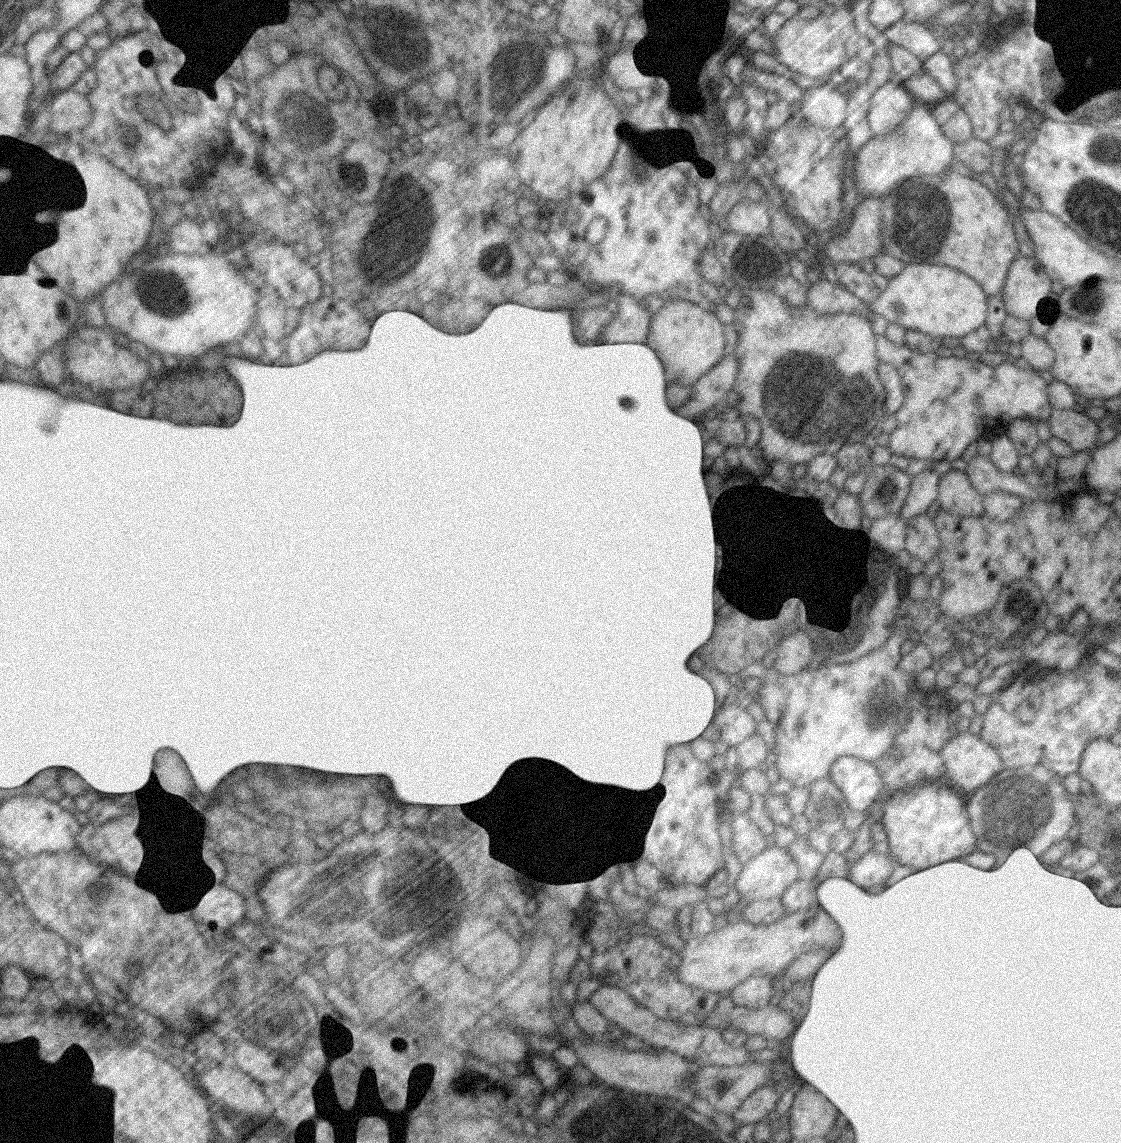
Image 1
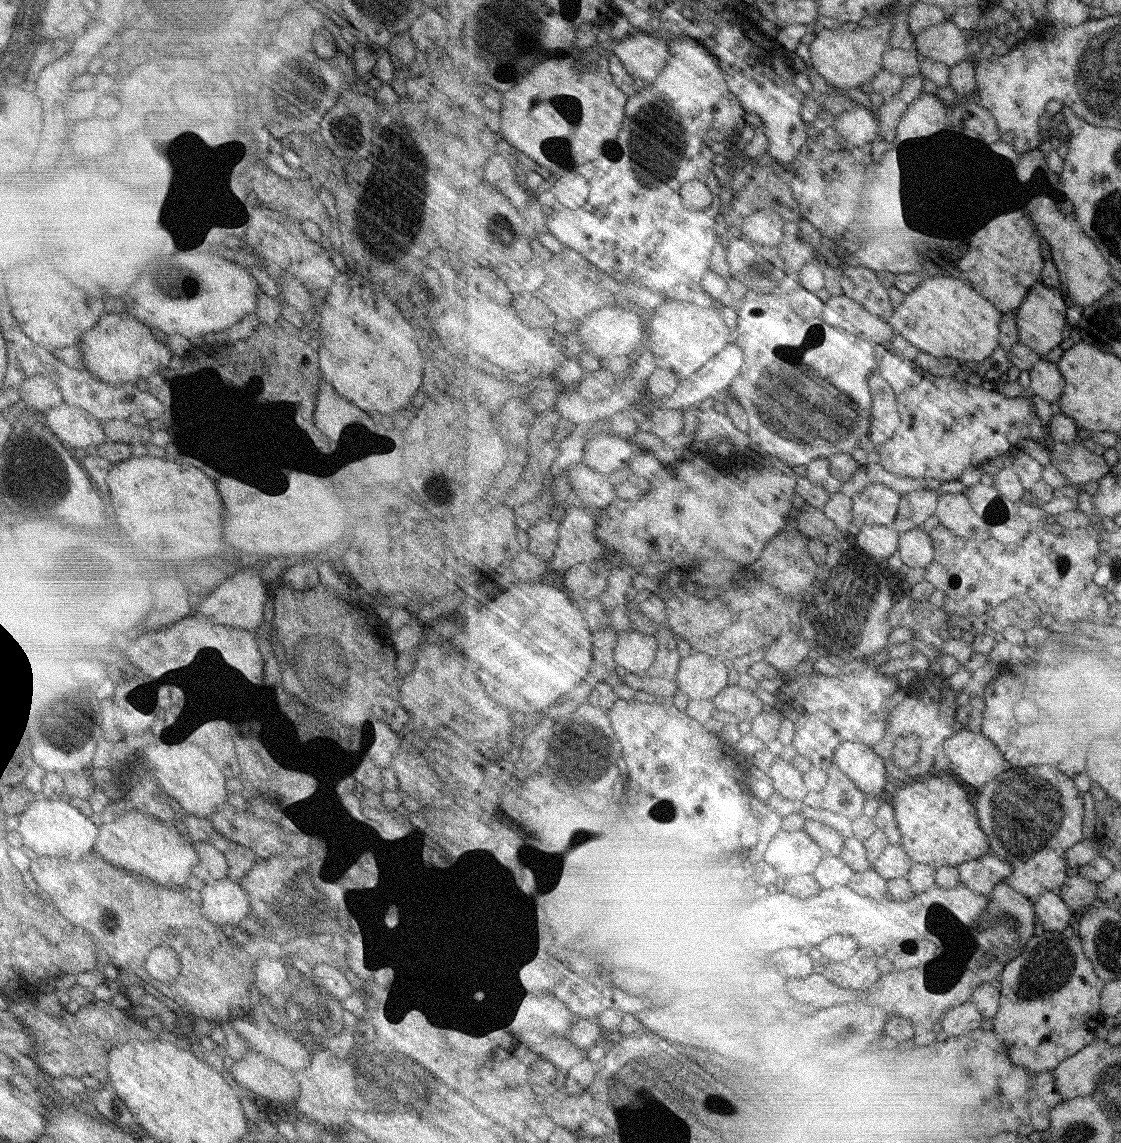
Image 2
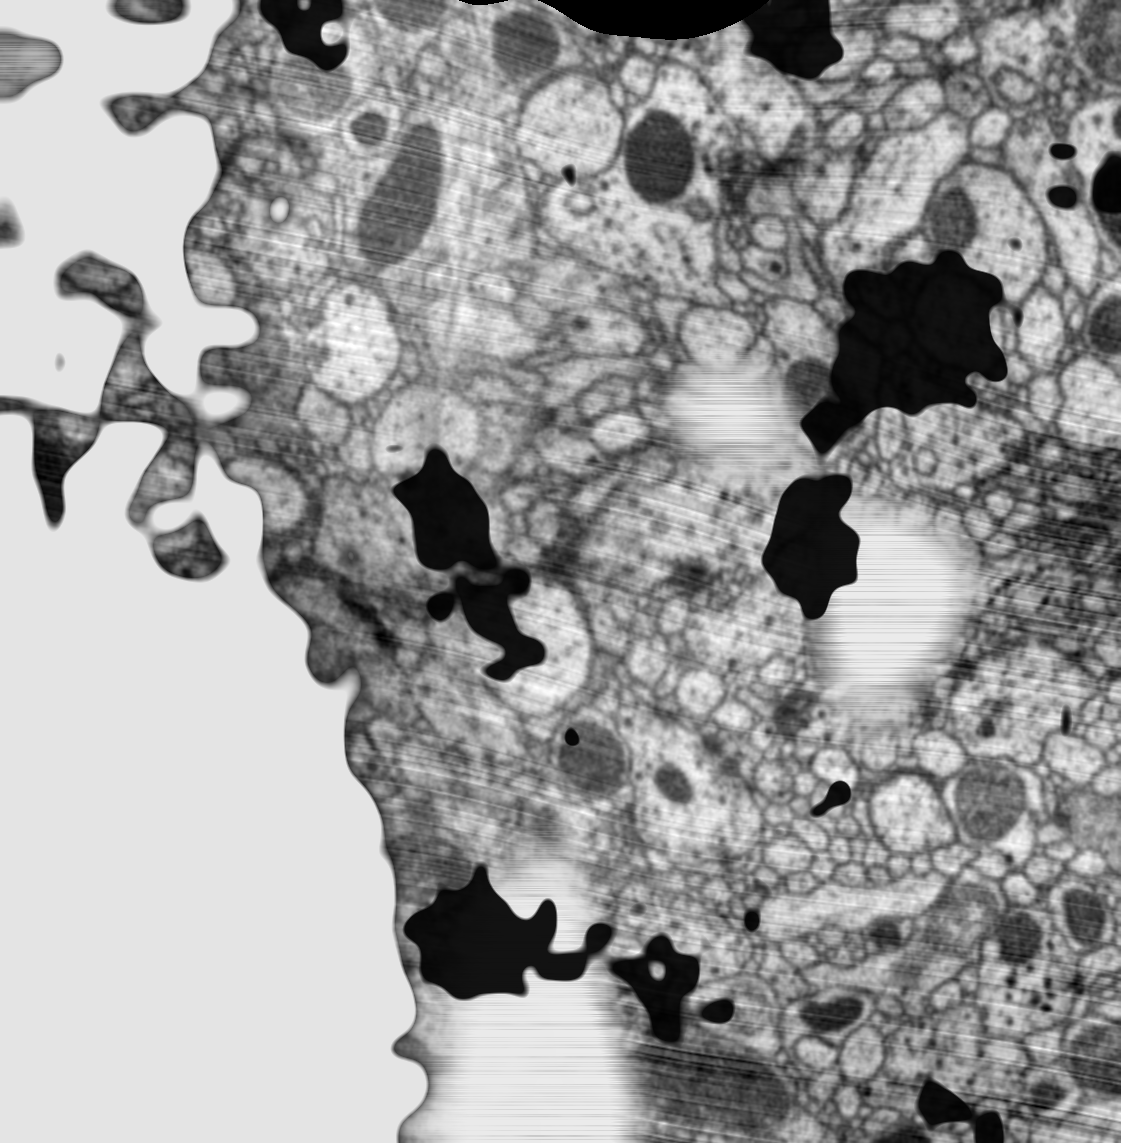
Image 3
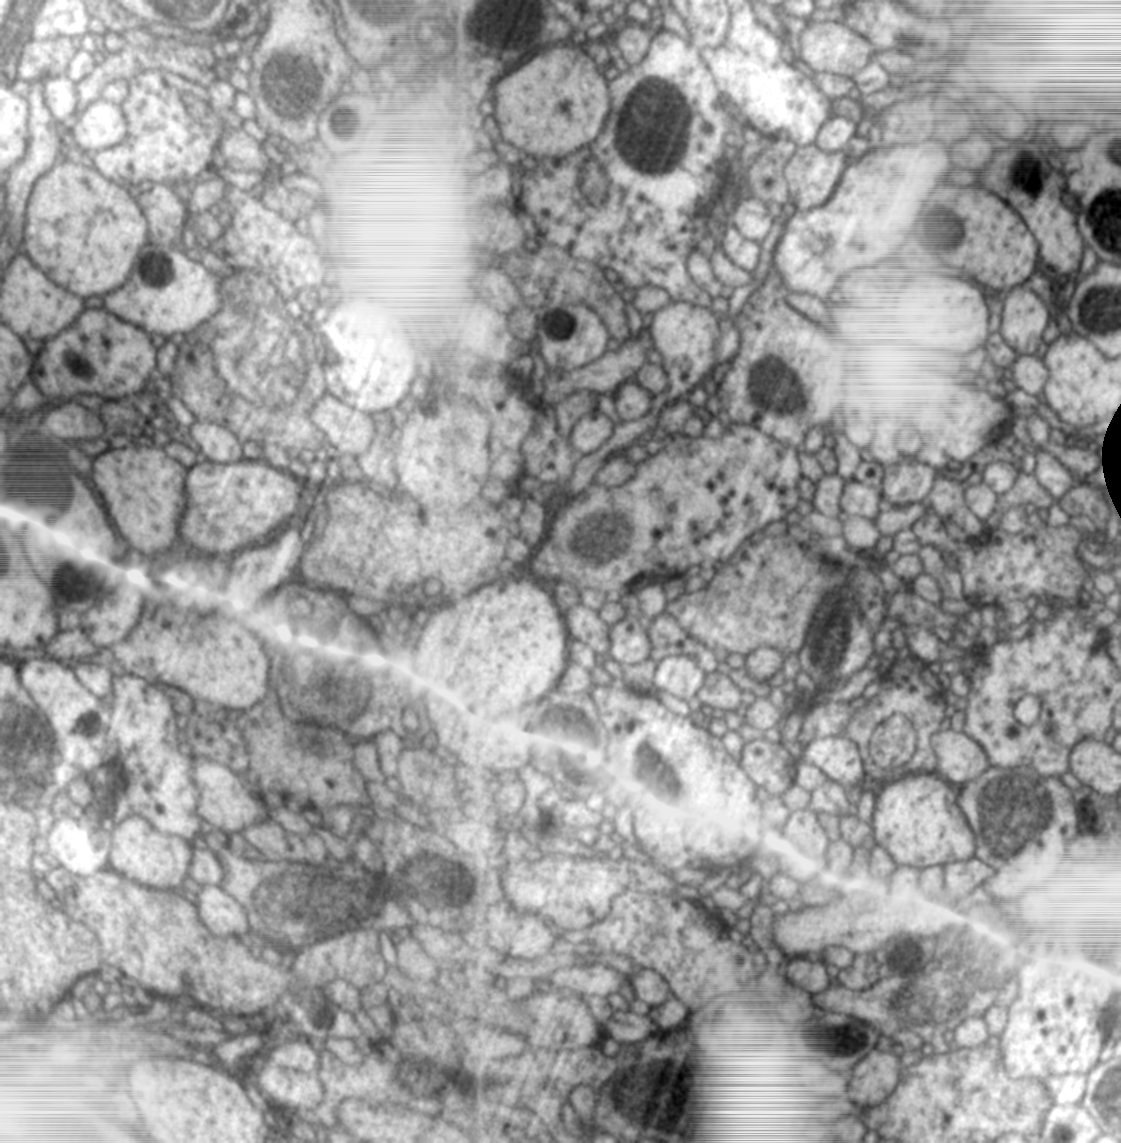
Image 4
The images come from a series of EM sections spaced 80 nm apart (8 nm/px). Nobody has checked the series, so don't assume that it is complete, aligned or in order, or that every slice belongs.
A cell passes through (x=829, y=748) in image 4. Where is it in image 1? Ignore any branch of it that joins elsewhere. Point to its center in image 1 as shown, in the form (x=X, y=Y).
(x=863, y=784)

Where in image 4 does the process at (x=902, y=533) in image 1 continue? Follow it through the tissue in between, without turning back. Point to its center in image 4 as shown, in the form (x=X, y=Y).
(x=862, y=534)

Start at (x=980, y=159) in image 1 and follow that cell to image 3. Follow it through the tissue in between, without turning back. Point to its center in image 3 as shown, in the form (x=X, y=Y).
(x=991, y=128)

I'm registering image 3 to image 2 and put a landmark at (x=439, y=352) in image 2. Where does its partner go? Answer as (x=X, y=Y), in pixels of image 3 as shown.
(x=417, y=342)

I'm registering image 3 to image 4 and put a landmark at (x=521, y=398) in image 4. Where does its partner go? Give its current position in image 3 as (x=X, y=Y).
(x=521, y=389)

